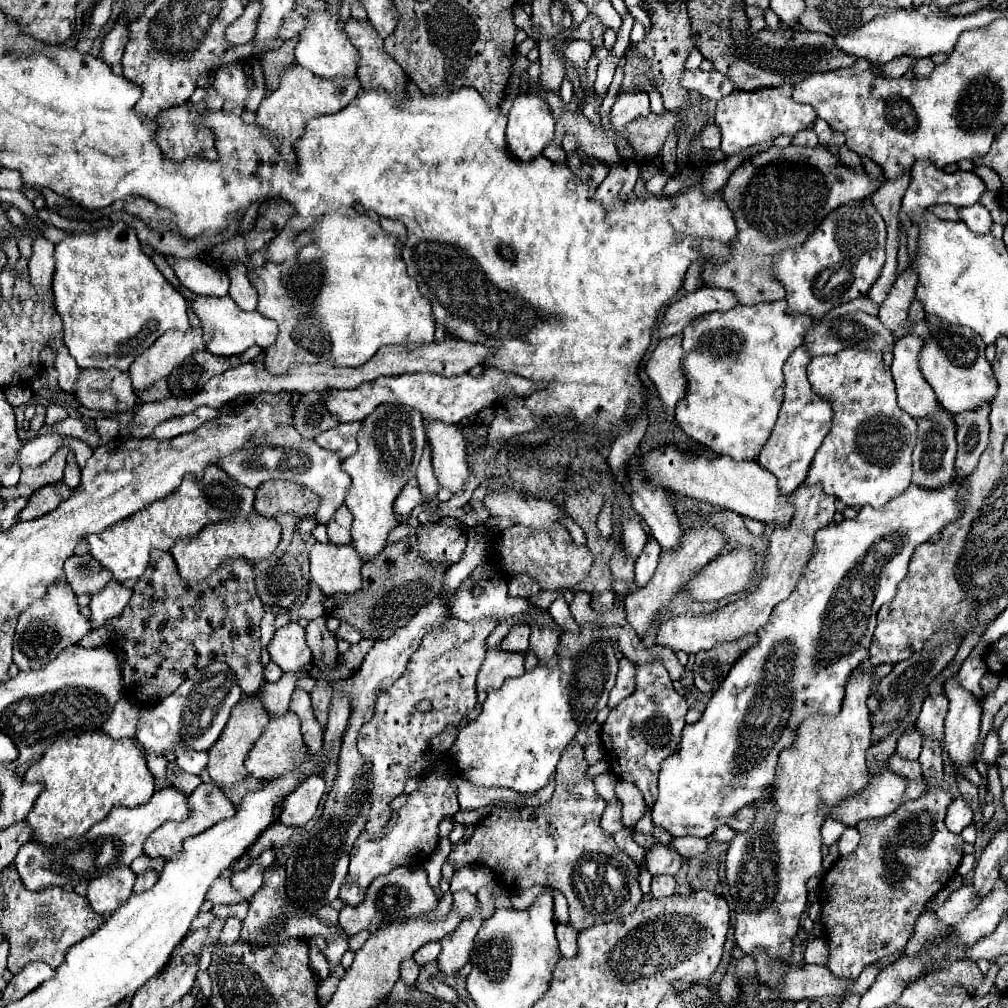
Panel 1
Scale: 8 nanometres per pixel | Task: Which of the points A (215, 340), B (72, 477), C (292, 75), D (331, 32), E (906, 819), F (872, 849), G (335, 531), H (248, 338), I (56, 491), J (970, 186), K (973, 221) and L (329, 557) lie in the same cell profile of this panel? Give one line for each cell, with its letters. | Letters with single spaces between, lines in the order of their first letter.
A H
B
C
D
E F
G
I
J
K
L

